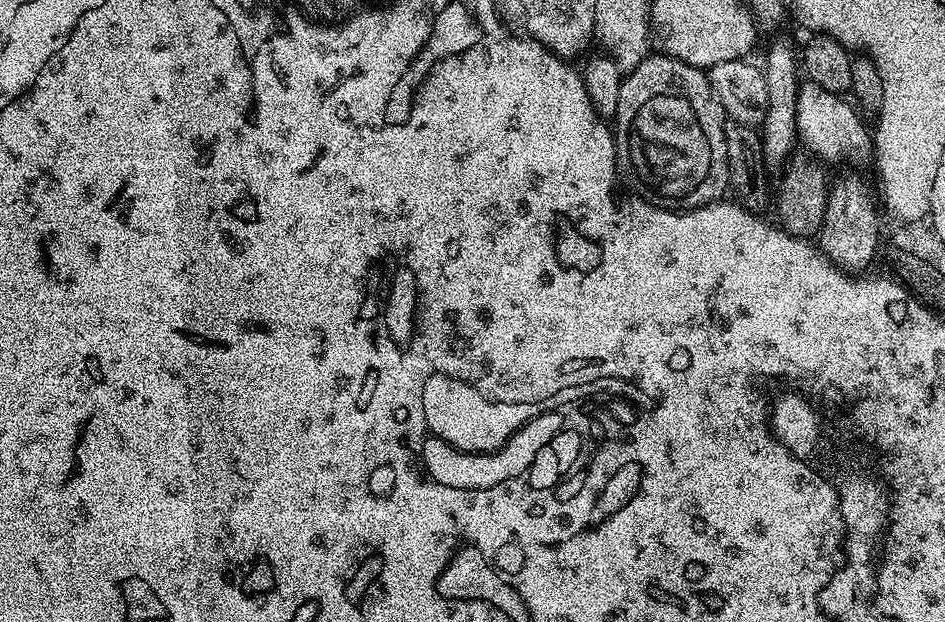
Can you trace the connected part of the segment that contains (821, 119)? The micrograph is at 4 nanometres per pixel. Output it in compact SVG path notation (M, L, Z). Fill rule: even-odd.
M805 79L796 99L796 134L799 143L804 143L805 153L820 162L829 160L832 164L840 164L843 160L849 160L852 164L864 164L868 160L869 163L874 152L873 137L864 129L859 116L861 113L844 99L843 95L822 90L822 86Z

